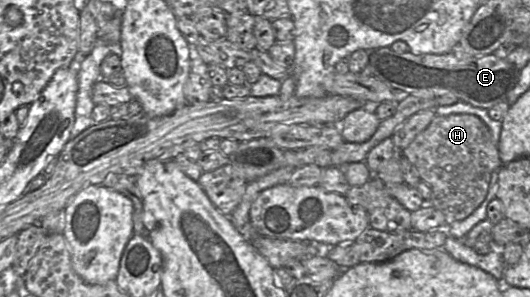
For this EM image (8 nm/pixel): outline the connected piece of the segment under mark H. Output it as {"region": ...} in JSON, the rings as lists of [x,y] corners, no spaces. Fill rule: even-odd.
{"region":[[[472,114],[436,115],[401,155],[411,162],[421,180],[432,189],[429,204],[444,214],[447,225],[464,220],[482,204],[492,172],[503,165],[488,126]]]}

